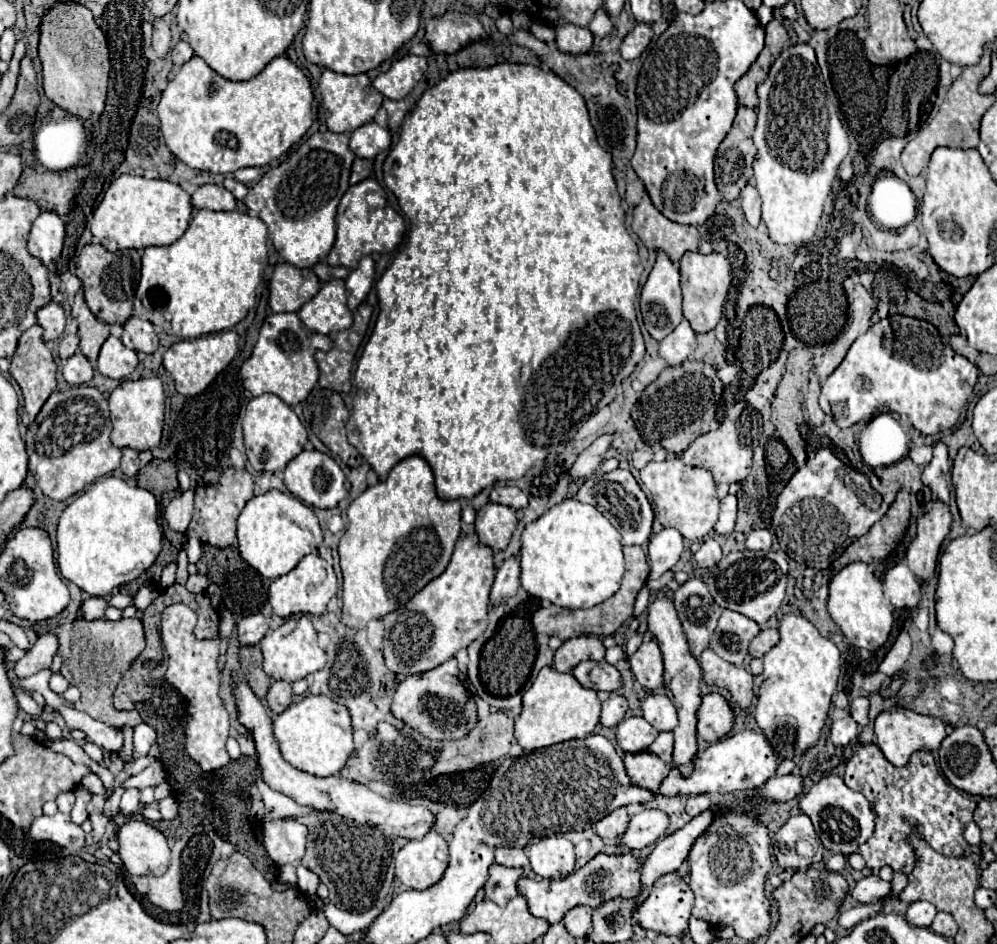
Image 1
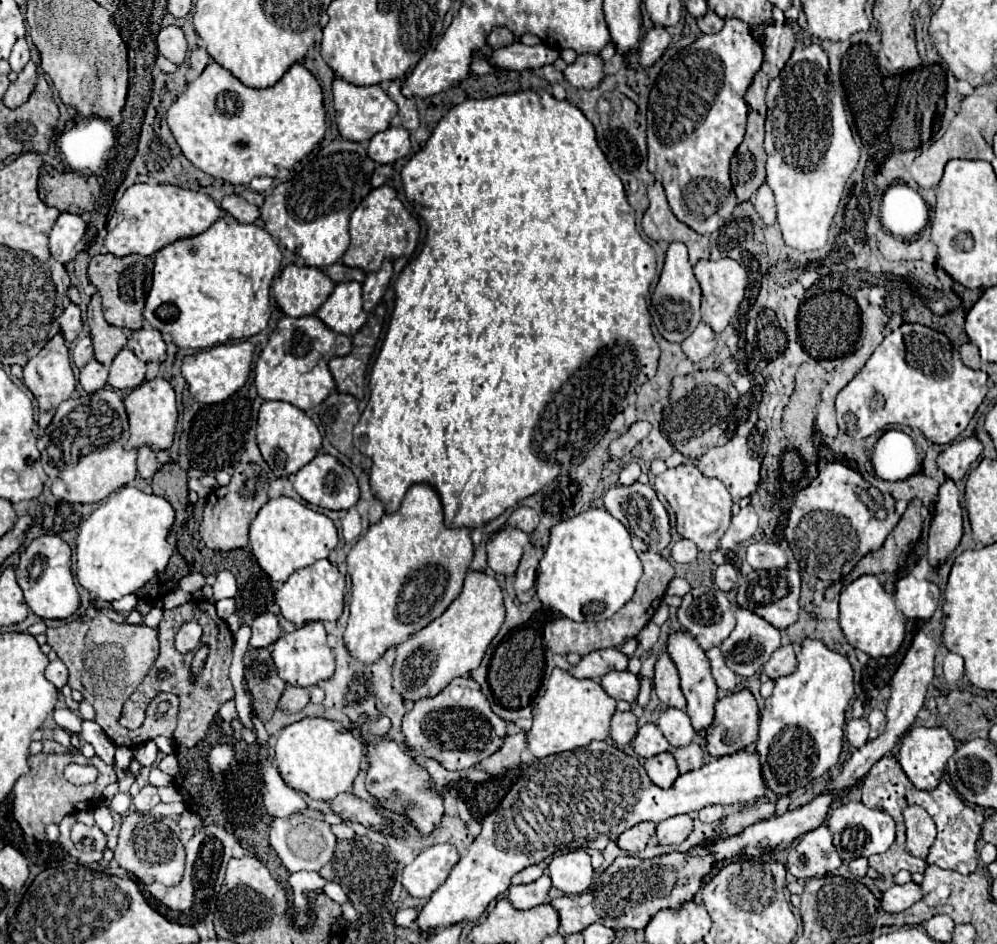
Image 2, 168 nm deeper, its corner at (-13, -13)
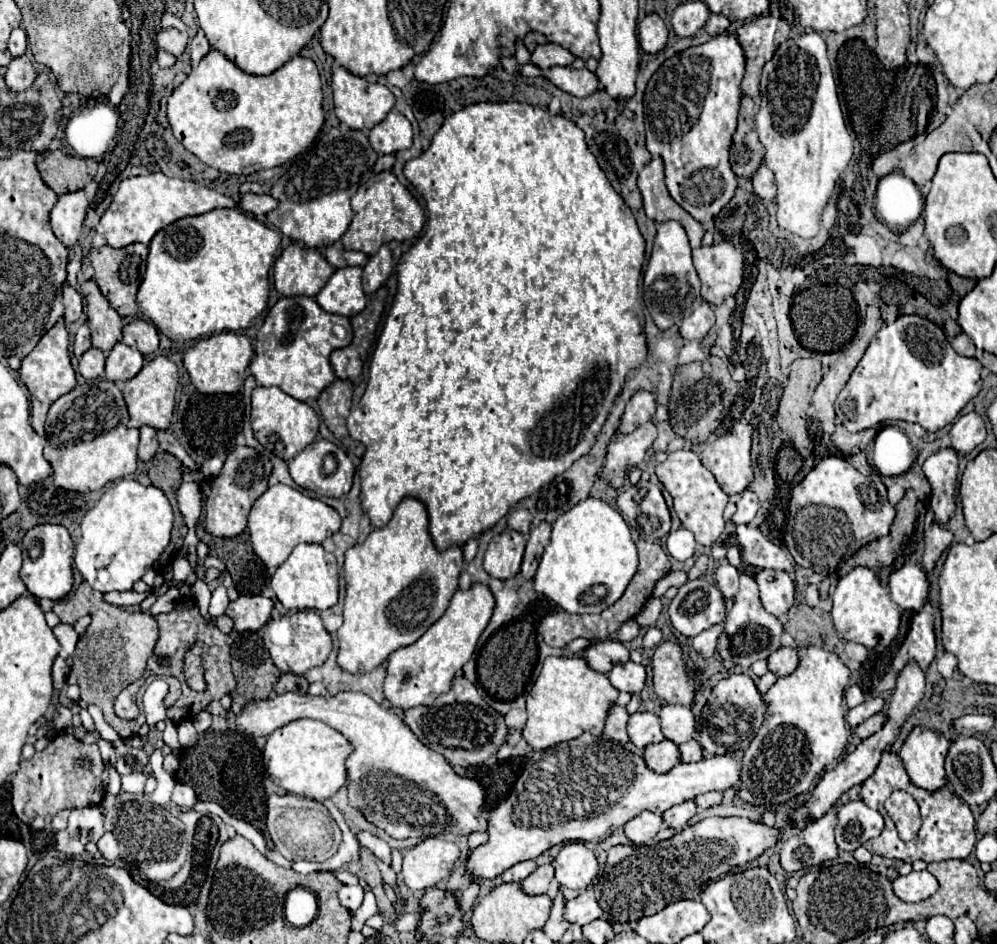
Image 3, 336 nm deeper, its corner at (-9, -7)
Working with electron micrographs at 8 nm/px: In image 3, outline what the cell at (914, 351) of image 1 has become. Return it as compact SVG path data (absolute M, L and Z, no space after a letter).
M899 316L875 334L849 382L839 392L835 410L849 432L861 432L885 420L917 422L927 432L937 432L951 424L979 390L981 364L975 358L959 356L943 330L931 320Z

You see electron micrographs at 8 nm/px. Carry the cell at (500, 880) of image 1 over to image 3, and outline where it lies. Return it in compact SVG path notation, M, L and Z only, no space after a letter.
M545 864L545 866L539 866L533 874L529 874L523 882L521 882L521 888L525 894L529 896L537 896L537 894L545 894L549 884L553 880L553 866L551 864Z

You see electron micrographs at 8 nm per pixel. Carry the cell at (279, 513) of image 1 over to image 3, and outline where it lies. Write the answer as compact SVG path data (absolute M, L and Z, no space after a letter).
M277 484L267 488L267 492L255 500L249 512L247 534L255 554L263 560L263 564L267 568L279 568L297 544L321 544L325 538L331 538L339 526L341 518L331 506L317 498L309 498L291 486Z

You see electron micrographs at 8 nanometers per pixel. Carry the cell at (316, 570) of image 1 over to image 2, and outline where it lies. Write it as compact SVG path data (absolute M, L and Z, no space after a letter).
M317 560L313 566L295 570L289 580L275 592L275 600L281 606L281 614L297 628L311 620L337 620L343 612L345 578L329 560Z

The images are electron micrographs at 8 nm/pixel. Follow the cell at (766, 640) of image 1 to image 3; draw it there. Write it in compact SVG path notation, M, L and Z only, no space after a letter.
M779 648L767 658L767 664L769 672L773 672L775 676L787 676L797 668L799 652L795 648Z

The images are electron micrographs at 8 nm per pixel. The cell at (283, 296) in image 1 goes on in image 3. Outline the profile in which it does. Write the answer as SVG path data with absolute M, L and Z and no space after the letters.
M287 246L273 266L275 290L281 296L315 298L333 274L333 266L321 252L301 246Z

